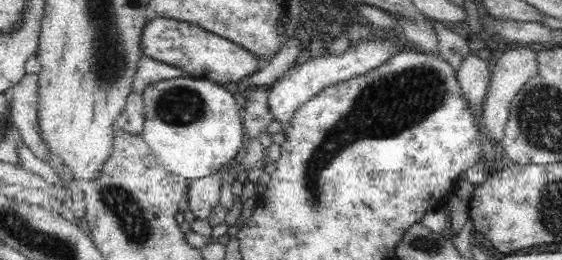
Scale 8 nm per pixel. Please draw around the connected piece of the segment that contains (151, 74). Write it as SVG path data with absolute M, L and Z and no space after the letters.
M142 53L133 78L131 92L141 94L144 89L154 83L188 76L189 74L184 69L164 64Z

